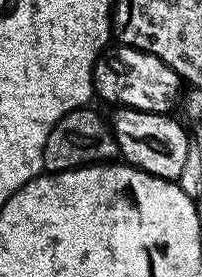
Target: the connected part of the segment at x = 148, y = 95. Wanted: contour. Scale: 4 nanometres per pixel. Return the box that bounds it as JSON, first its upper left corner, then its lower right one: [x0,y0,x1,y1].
[95,45,181,114]

